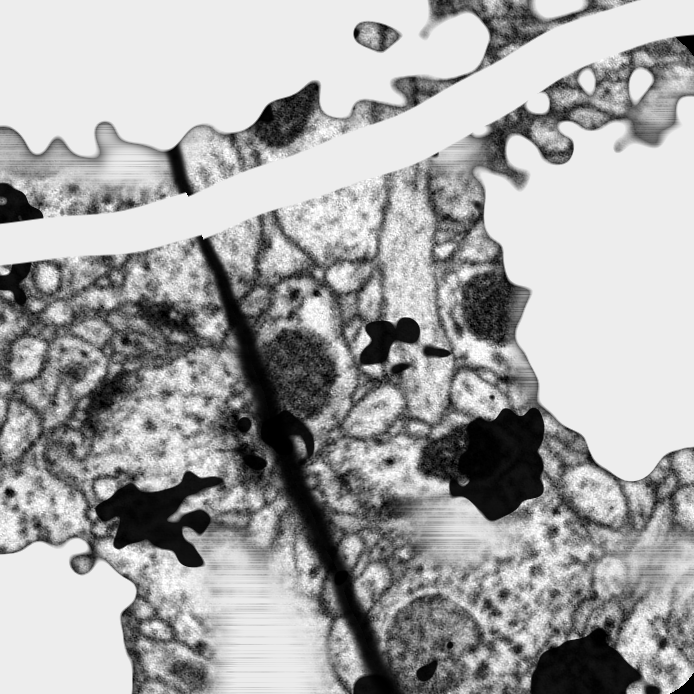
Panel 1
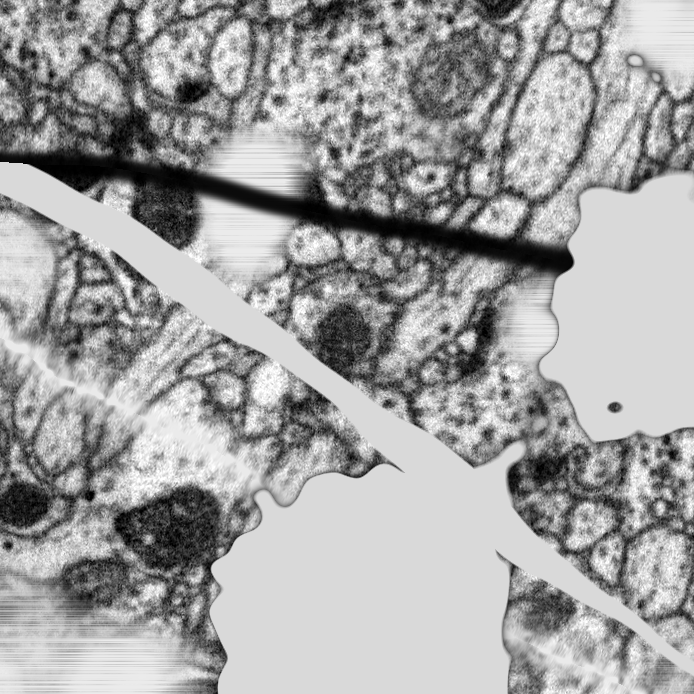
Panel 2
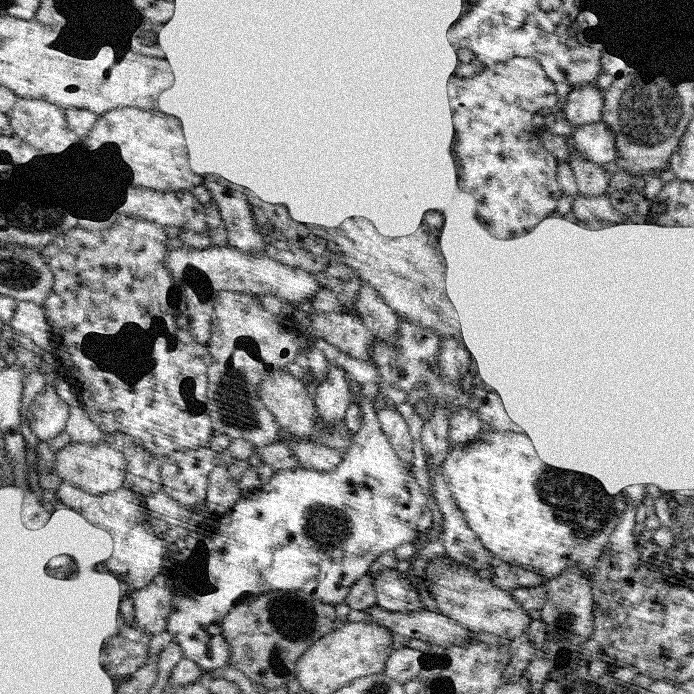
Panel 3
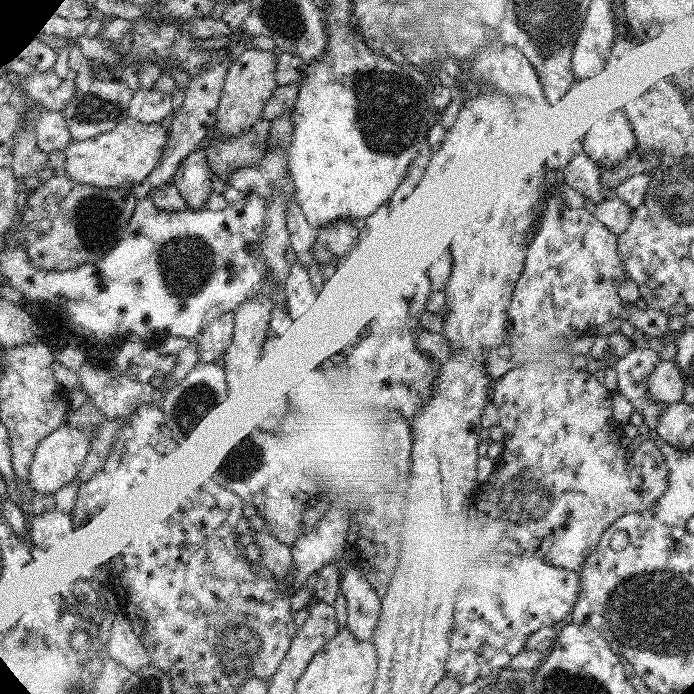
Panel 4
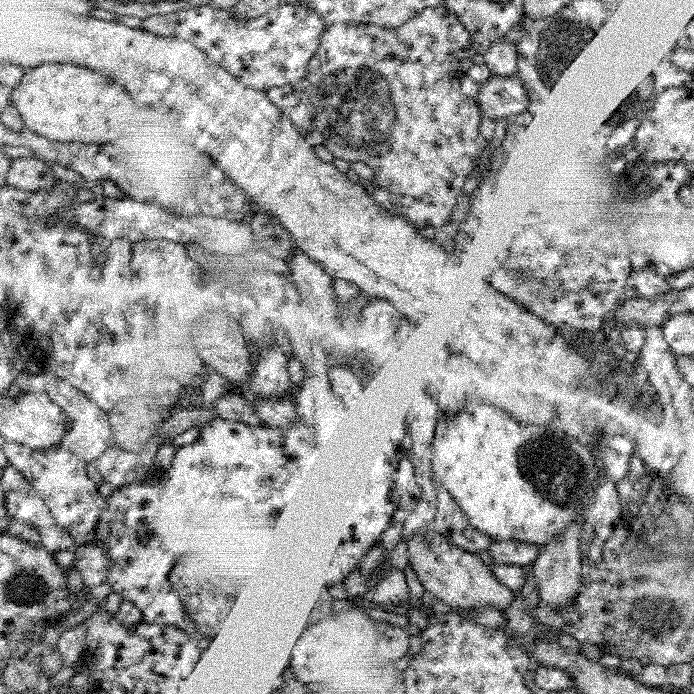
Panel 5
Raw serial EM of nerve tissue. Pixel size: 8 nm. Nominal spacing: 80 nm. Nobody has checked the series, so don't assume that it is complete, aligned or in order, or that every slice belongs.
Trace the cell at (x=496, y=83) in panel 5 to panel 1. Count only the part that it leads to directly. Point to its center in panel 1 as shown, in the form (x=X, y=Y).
(x=27, y=358)

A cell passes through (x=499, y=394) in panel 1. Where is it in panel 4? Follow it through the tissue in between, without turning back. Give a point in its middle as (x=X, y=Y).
(x=215, y=340)

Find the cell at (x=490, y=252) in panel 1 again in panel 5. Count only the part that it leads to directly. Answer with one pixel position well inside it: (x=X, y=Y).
(x=391, y=589)

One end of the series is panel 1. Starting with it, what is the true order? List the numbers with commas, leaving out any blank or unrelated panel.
1, 2, 4, 3, 5

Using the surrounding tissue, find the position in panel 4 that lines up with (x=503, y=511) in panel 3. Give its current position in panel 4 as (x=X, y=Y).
(x=324, y=156)

